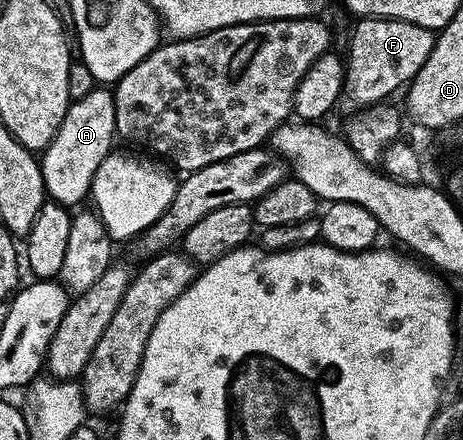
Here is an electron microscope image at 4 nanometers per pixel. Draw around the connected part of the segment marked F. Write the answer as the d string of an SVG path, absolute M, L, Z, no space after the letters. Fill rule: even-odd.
M361 18L356 21L353 41L347 55L347 96L360 106L368 106L389 98L396 88L404 89L433 49L435 32L413 20Z

